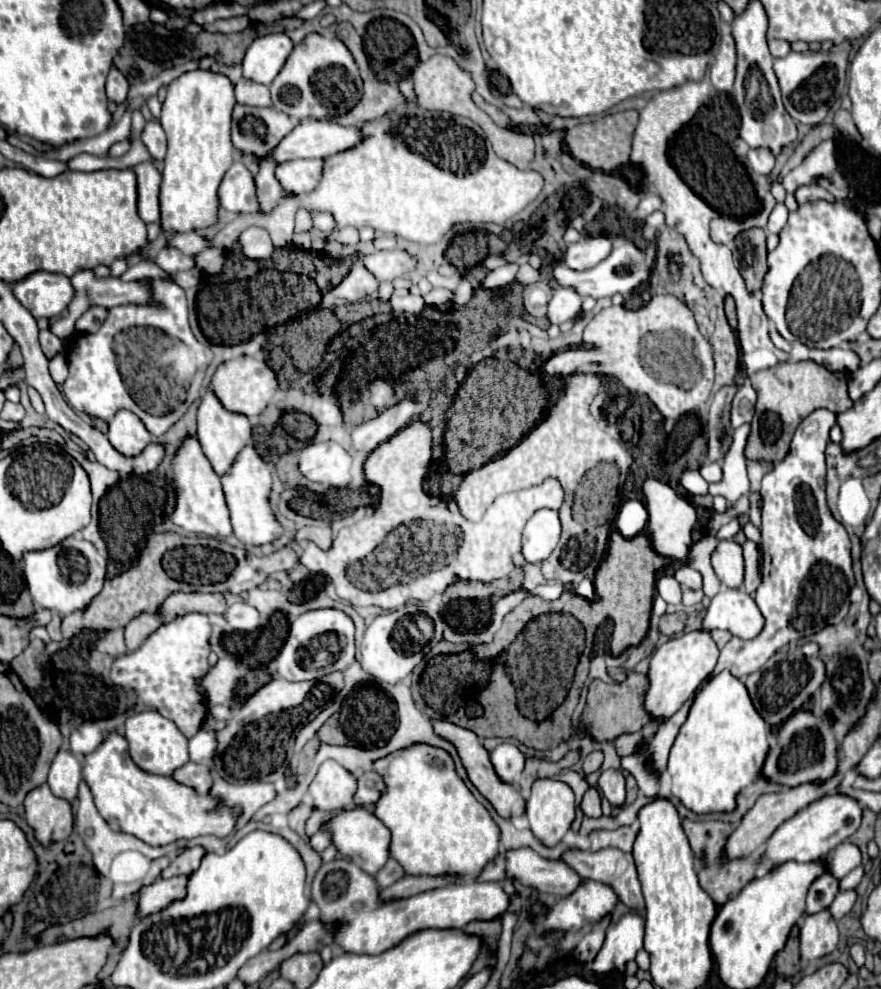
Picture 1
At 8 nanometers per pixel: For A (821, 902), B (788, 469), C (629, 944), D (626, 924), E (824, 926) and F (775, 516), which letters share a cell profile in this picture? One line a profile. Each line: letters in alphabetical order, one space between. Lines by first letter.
A
B F
C D
E

